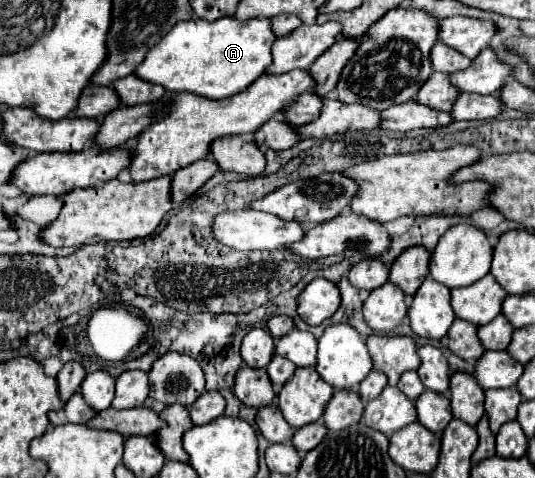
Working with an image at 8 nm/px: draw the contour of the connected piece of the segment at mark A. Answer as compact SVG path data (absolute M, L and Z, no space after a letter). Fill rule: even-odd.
M219 18L213 22L207 20L187 20L181 24L175 24L145 56L145 60L137 66L137 76L141 80L153 82L163 86L169 92L191 92L197 96L205 96L211 100L229 98L241 90L245 90L253 80L257 80L265 68L271 64L271 46L273 46L273 32L269 28L267 18L255 18L255 20L235 20L235 18Z

